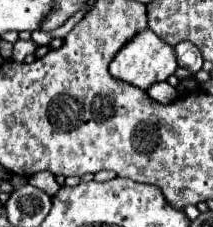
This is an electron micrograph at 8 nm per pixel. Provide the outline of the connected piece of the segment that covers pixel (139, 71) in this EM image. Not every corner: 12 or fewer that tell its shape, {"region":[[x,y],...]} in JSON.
{"region":[[151,29],[113,57],[111,75],[147,89],[177,69],[177,57]]}

